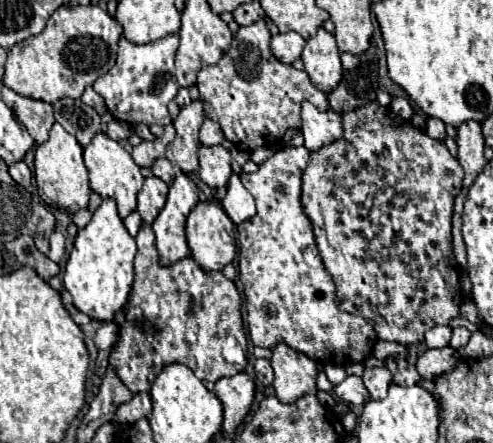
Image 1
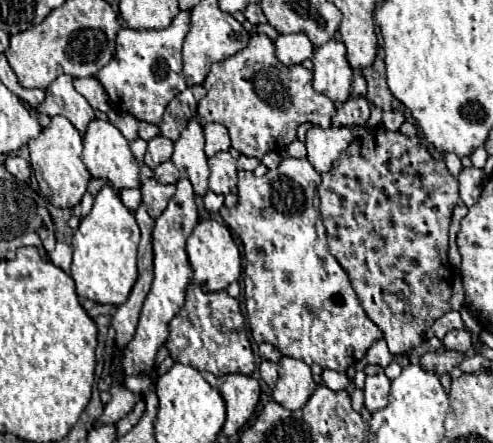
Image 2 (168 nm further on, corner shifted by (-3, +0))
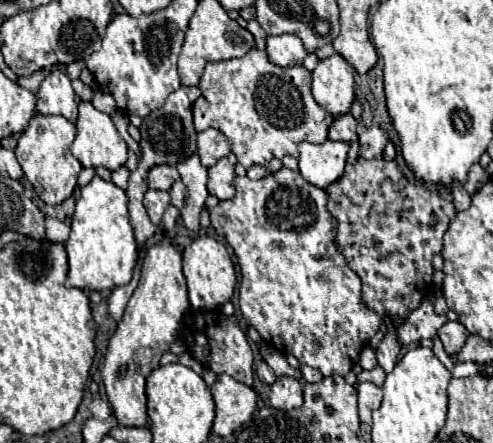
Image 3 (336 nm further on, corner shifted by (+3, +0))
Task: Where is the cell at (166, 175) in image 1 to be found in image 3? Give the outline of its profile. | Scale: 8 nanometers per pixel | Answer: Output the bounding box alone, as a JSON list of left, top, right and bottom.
[147,166,179,190]

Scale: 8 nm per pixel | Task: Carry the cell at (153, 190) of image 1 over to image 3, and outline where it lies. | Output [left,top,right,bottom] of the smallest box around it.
[143,190,169,226]

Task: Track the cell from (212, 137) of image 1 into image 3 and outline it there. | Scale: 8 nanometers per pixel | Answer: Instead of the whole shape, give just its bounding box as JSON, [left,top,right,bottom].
[197,128,231,168]

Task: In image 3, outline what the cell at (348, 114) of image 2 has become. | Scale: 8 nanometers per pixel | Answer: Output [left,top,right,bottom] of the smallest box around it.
[329,114,357,142]

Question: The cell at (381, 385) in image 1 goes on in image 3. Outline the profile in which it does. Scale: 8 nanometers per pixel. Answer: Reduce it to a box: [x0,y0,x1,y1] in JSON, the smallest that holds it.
[357,382,383,424]

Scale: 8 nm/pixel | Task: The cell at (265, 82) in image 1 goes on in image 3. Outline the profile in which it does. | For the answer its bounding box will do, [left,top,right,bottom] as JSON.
[193,48,335,170]

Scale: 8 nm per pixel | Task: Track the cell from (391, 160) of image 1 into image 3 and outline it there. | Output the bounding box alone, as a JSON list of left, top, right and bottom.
[327,156,457,374]

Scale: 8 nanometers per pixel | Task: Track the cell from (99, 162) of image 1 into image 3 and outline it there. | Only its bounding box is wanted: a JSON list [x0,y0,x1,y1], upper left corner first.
[71,102,127,172]

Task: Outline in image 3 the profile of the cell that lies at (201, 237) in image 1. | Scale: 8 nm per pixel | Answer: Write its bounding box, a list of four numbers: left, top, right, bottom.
[183,236,235,310]

